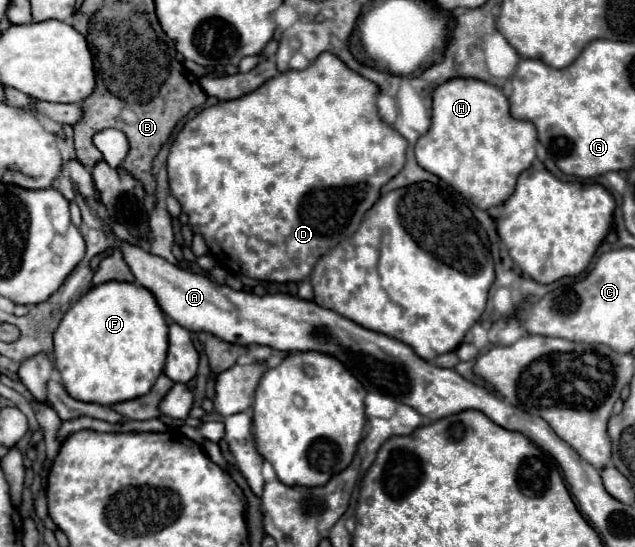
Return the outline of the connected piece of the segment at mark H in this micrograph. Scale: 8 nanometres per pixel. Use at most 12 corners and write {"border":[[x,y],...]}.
{"border":[[499,87],[435,89],[415,157],[479,209],[537,159]]}

